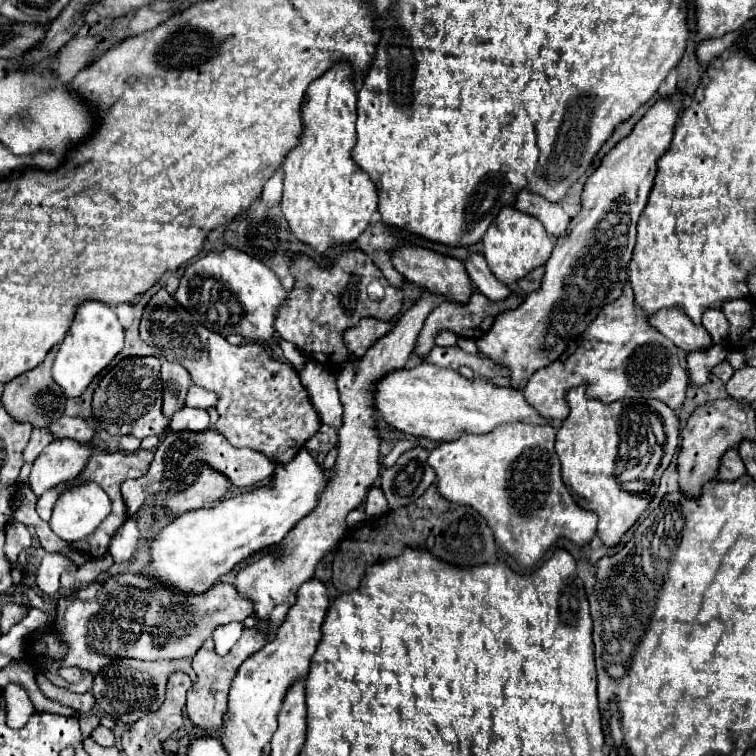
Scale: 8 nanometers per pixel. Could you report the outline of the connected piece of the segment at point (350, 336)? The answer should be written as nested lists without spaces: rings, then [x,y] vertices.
[[[368,317],[368,319],[362,319],[358,327],[352,327],[350,331],[346,331],[344,343],[354,357],[362,357],[372,347],[372,343],[384,337],[390,329],[392,329],[392,323]]]

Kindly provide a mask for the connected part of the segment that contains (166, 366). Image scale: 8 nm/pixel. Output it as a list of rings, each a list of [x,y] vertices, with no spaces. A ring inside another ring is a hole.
[[[164,361],[162,363],[162,385],[164,385],[162,411],[166,417],[172,417],[176,411],[184,407],[184,397],[192,381],[190,381],[188,371],[182,365]]]

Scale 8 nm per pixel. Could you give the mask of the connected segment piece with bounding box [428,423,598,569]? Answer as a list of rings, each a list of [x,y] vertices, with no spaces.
[[[504,423],[484,435],[462,435],[456,441],[440,443],[428,455],[428,465],[436,471],[440,497],[450,503],[476,509],[488,521],[496,543],[516,559],[520,569],[534,567],[558,539],[568,539],[584,549],[596,537],[598,517],[592,515],[592,511],[580,509],[560,479],[560,463],[558,455],[554,453],[554,437],[556,429],[552,425]]]

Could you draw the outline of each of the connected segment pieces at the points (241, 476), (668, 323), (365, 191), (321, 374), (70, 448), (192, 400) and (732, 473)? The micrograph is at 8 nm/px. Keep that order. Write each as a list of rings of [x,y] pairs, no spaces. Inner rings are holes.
[[[214,427],[200,431],[200,433],[190,433],[190,431],[172,433],[172,431],[168,431],[164,435],[164,439],[160,441],[160,445],[156,447],[154,461],[150,465],[148,475],[142,479],[128,479],[122,483],[122,499],[124,499],[128,515],[134,515],[148,495],[164,493],[190,463],[202,461],[204,457],[212,469],[220,471],[236,487],[252,487],[264,479],[270,479],[276,471],[276,463],[272,463],[264,453],[254,451],[254,449],[246,449],[246,447],[242,447],[242,449],[230,447],[230,443],[226,443],[226,439]]]
[[[660,309],[646,319],[656,331],[662,331],[664,337],[668,337],[676,347],[686,353],[700,351],[702,347],[712,345],[708,331],[702,325],[696,327],[680,309]]]
[[[338,63],[310,83],[302,103],[304,133],[300,145],[284,159],[284,191],[280,209],[292,235],[310,245],[320,257],[334,245],[354,243],[368,227],[378,207],[374,183],[352,163],[350,151],[356,143],[356,85],[350,63]]]
[[[308,361],[302,369],[300,381],[310,395],[320,421],[338,430],[342,425],[342,403],[336,389],[336,375],[320,363]]]
[[[56,439],[34,461],[30,473],[30,489],[42,495],[46,489],[76,479],[90,459],[90,443],[78,443],[74,439]]]
[[[196,385],[190,387],[188,397],[186,397],[188,407],[202,407],[202,409],[216,407],[216,401],[218,401],[218,395],[214,391],[208,391],[208,389],[202,389]]]
[[[730,449],[726,451],[726,455],[722,457],[722,467],[720,467],[720,479],[722,481],[736,481],[744,475],[744,463],[738,455],[736,449]]]

